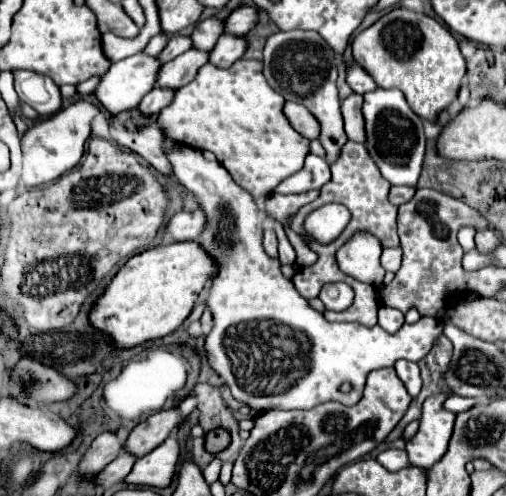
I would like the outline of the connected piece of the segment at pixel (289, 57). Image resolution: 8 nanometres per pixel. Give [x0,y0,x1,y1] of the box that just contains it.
[263,31,347,163]

